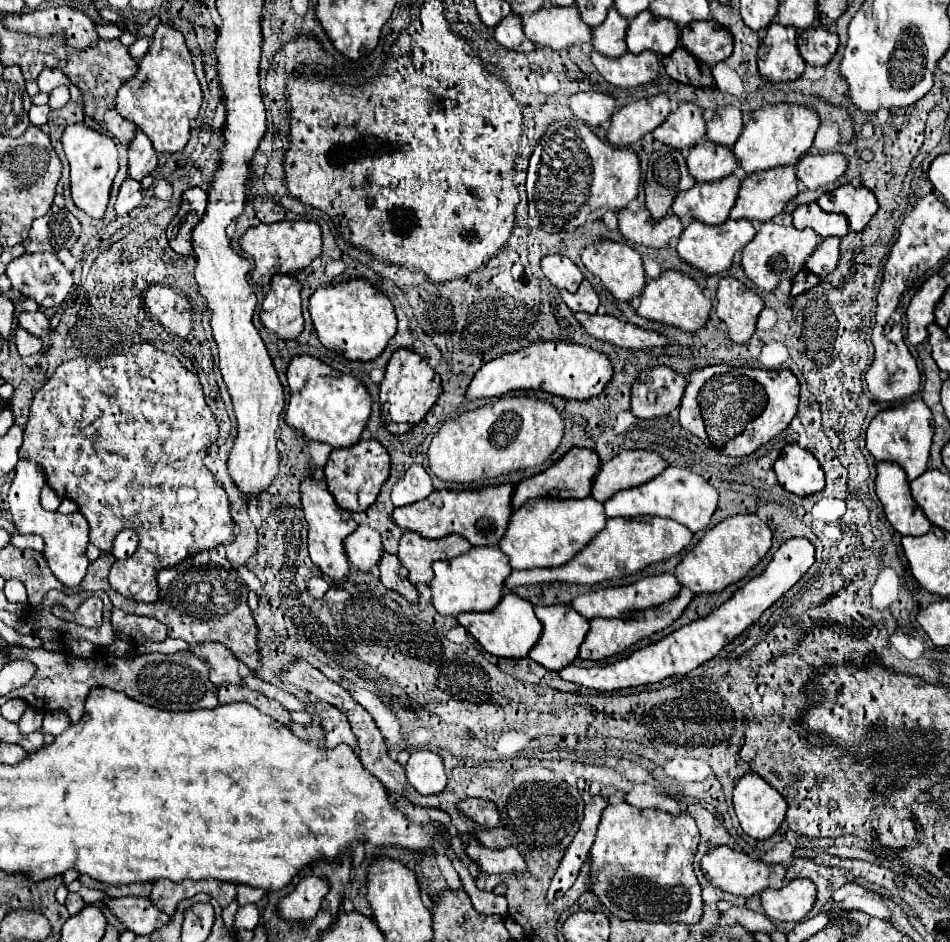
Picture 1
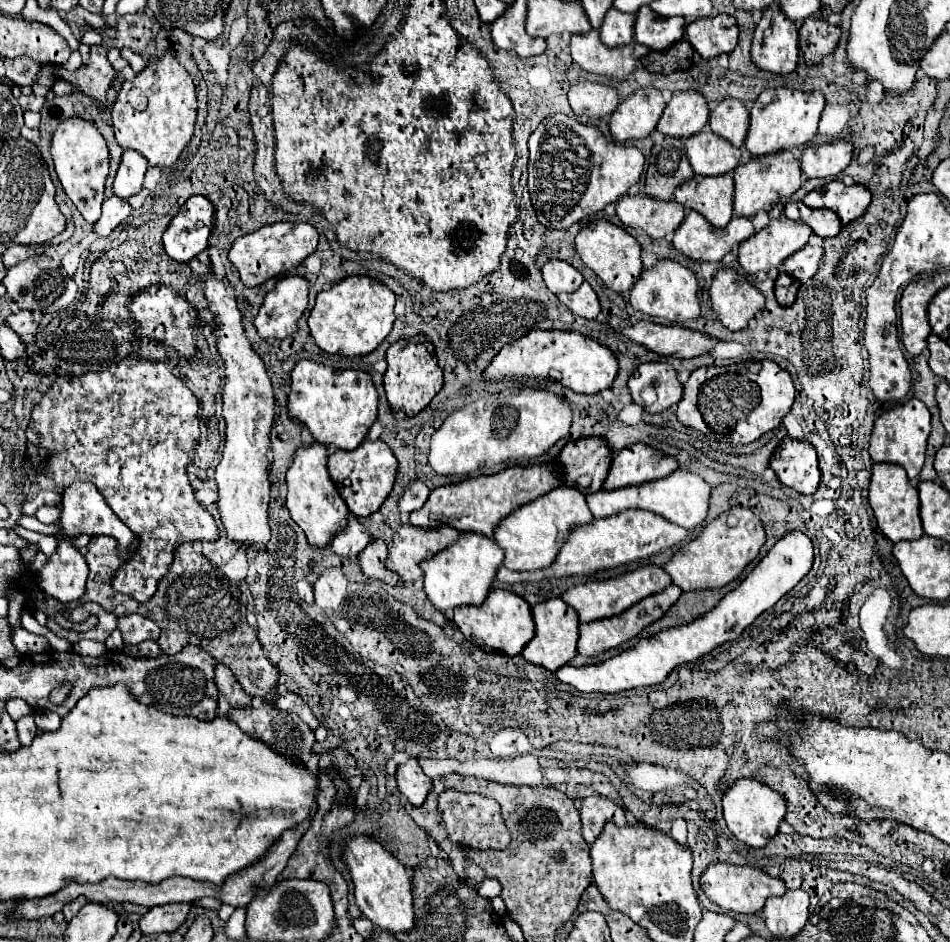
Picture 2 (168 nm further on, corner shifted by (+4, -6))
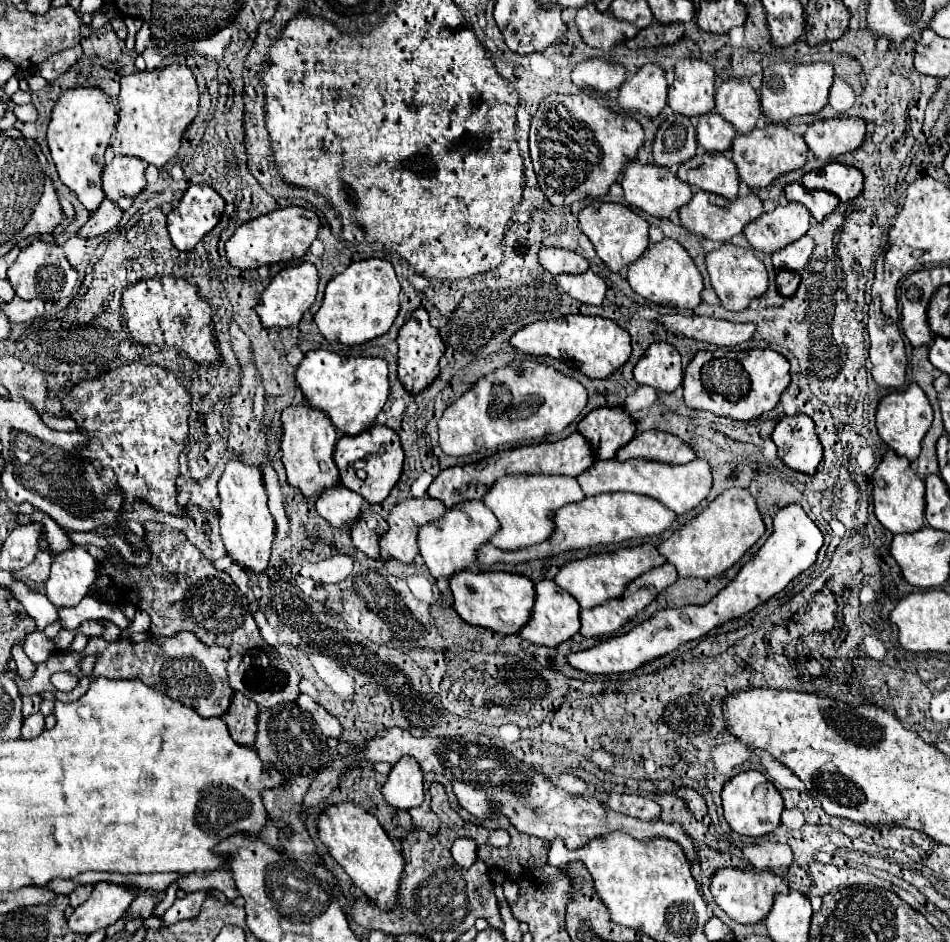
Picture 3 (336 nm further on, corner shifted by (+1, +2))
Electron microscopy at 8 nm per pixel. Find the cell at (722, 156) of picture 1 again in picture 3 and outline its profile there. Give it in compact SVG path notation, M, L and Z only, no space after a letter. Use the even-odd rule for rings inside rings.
M710 111L700 117L696 135L698 135L698 143L706 151L726 151L732 145L736 129L732 129L732 125L724 121L724 117Z

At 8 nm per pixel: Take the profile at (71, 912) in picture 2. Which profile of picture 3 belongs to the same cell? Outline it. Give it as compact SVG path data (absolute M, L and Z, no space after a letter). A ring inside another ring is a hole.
M76 885L76 887L74 887L74 891L68 895L68 897L70 897L70 905L72 905L72 907L82 905L82 903L90 897L92 887L94 887L94 885Z

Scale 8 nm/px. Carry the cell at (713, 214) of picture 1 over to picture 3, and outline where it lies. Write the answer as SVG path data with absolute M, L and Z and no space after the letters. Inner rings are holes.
M702 153L678 165L680 181L698 187L708 193L722 195L732 201L738 195L738 171L736 165L722 153Z

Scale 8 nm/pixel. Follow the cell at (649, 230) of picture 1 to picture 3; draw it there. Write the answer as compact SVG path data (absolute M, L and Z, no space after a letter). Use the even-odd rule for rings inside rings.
M628 161L628 165L624 167L624 173L622 173L622 187L624 187L624 199L646 211L648 215L654 215L654 217L668 217L672 211L680 209L682 205L688 203L688 199L692 199L692 189L688 183L680 181L672 171L670 167L660 167L660 165L654 165L654 163L642 163L642 161Z

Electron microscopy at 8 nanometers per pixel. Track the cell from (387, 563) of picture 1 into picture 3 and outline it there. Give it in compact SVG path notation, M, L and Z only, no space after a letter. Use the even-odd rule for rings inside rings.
M364 507L360 521L356 521L356 525L350 525L350 537L354 545L368 557L380 559L378 537L384 535L386 529L388 529L386 521L378 513L372 513L368 507Z

